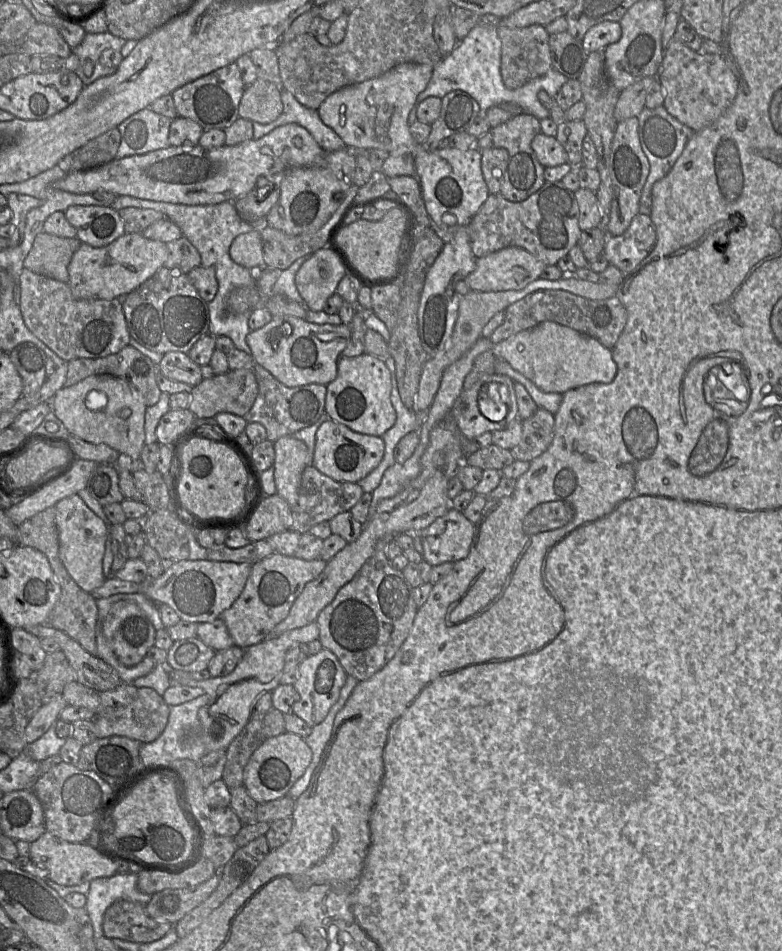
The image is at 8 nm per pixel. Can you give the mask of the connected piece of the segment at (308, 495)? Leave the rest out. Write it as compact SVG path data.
M307 465L302 473L298 503L292 509L290 529L300 534L307 533L314 525L330 521L342 512L351 511L363 494L363 488L358 483L335 481L314 465Z

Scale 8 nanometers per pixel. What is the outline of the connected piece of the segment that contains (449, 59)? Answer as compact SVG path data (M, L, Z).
M480 20L468 35L459 41L453 51L433 66L432 76L424 91L422 91L413 105L409 117L409 124L417 119L417 109L420 103L428 97L443 98L453 90L462 90L472 96L479 104L482 111L492 106L499 106L509 111L512 115L531 114L539 120L551 118L557 125L566 120L565 111L560 106L551 109L551 114L539 101L537 93L544 90L551 99L555 99L561 87L569 81L569 78L554 69L546 74L530 80L516 89L505 86L501 75L501 40L498 36L497 25Z

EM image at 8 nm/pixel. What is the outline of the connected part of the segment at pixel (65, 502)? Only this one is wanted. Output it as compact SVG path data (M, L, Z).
M77 494L58 501L55 509L60 560L77 585L87 593L92 593L106 580L102 568L106 543L105 524Z

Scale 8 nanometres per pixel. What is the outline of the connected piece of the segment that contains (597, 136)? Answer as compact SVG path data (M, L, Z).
M602 50L588 53L583 70L577 79L581 85L583 94L582 101L586 106L582 121L587 128L588 135L595 145L598 155L596 170L599 172L601 179L600 186L595 192L601 213L601 222L598 227L607 231L611 208L610 152L614 133L618 125L618 121L614 117L614 109L621 91L617 89L606 76L605 56Z

